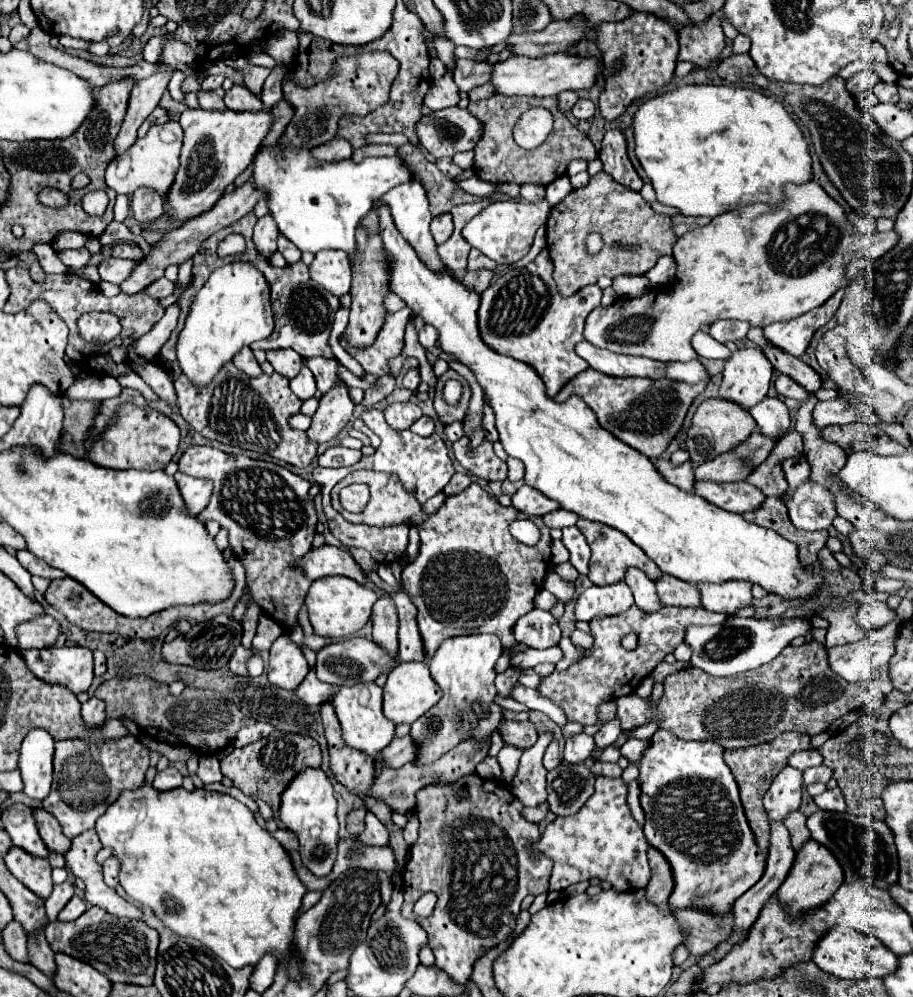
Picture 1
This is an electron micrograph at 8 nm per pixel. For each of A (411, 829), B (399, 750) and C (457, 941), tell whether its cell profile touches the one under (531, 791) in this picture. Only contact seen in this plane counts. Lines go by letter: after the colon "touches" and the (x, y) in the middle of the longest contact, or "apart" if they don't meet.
A: apart
B: apart
C: touches (515, 796)

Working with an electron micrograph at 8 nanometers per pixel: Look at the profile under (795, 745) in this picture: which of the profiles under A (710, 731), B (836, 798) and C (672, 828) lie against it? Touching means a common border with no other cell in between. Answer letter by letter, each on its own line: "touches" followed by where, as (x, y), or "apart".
A: touches (769, 740)
B: apart
C: touches (742, 803)

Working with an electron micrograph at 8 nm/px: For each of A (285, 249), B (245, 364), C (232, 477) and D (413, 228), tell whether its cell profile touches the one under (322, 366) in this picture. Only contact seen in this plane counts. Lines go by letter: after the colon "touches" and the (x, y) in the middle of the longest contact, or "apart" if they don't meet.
A: apart
B: apart
C: apart
D: apart

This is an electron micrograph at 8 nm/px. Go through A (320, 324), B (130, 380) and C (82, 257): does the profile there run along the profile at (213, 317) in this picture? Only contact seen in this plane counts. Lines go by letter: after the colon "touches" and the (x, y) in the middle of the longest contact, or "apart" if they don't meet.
A: touches (270, 304)
B: apart
C: apart

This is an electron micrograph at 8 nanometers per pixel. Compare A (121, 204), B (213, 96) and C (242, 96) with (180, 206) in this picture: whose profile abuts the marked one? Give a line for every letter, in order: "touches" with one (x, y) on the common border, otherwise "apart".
A: apart
B: touches (213, 109)
C: touches (243, 111)

